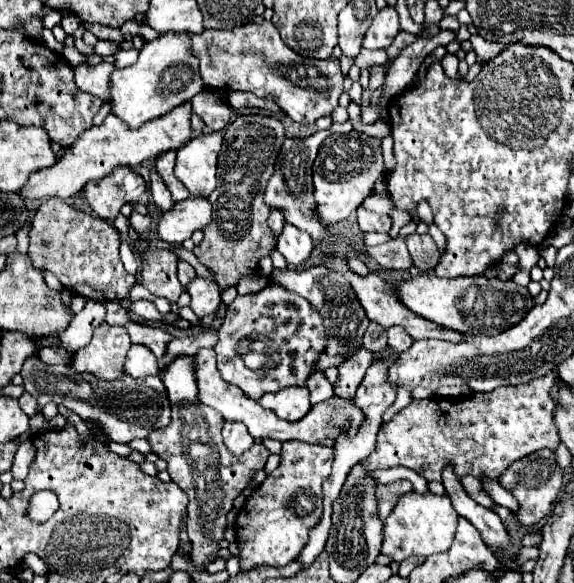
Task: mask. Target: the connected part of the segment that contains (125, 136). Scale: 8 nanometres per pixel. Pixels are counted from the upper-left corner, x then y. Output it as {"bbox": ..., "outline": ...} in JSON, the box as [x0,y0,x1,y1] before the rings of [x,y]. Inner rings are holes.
{"bbox":[17,103,191,201],"outline":[[[189,103],[181,105],[179,109],[173,109],[171,113],[163,115],[155,121],[143,123],[139,129],[129,129],[127,123],[121,121],[117,115],[109,115],[101,127],[91,127],[91,129],[83,131],[81,137],[63,151],[63,155],[57,159],[55,165],[31,173],[27,185],[23,189],[19,189],[17,193],[25,201],[37,201],[37,199],[45,199],[45,197],[61,197],[61,199],[75,197],[75,195],[79,195],[79,191],[83,189],[83,185],[87,181],[105,177],[107,173],[111,173],[111,169],[115,169],[119,165],[135,167],[135,165],[143,163],[145,159],[151,159],[165,151],[183,147],[191,137],[189,117],[191,117]]]}

